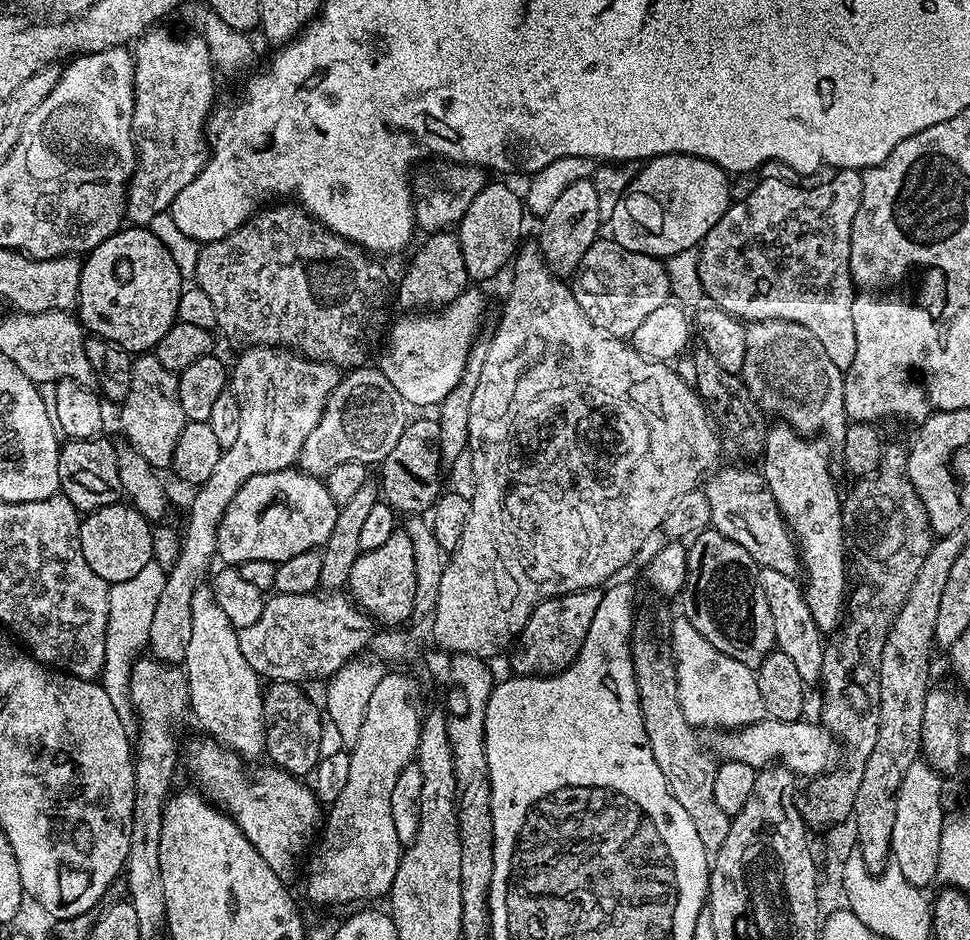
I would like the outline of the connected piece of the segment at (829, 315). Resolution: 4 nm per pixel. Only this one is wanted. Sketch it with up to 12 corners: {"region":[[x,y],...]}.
{"region":[[864,178],[761,179],[698,245],[705,297],[846,370]]}

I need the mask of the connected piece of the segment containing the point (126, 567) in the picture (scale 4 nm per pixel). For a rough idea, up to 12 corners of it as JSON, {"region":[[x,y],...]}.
{"region":[[131,503],[81,519],[82,555],[110,586],[153,563],[148,517]]}

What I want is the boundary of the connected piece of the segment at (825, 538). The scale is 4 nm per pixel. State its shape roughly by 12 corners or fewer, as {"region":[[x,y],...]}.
{"region":[[783,422],[762,475],[792,529],[821,633],[846,616],[842,492],[829,445]]}

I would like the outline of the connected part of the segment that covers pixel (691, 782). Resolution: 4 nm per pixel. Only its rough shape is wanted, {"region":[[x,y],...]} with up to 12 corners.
{"region":[[673,613],[632,621],[646,738],[710,854],[732,817],[714,802],[717,761],[678,702]]}

